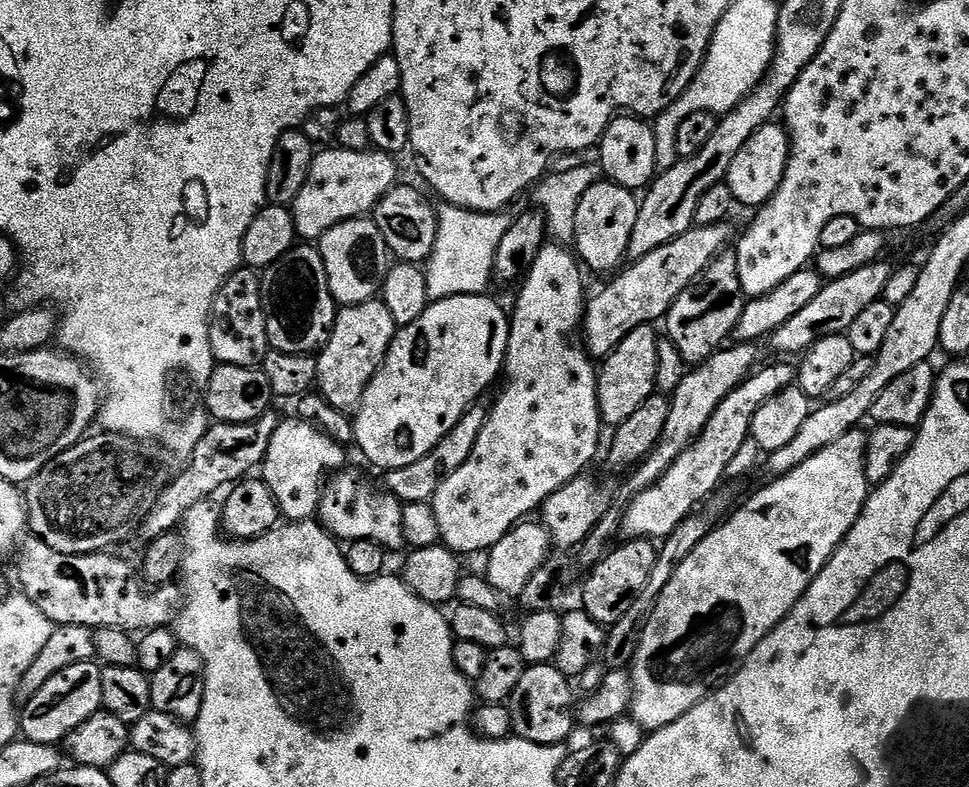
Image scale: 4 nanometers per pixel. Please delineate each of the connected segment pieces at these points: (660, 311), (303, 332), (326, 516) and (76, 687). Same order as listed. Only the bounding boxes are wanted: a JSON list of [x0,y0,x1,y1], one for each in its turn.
[[582,223,729,358],[260,246,338,356],[319,470,405,553],[18,663,102,745]]

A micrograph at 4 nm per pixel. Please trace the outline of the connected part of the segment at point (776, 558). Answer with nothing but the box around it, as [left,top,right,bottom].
[630,427,870,733]

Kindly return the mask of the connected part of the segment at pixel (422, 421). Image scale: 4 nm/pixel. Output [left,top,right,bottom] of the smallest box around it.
[354,294,510,470]

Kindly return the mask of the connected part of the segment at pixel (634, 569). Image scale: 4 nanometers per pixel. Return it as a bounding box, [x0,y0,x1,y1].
[583,540,657,626]

